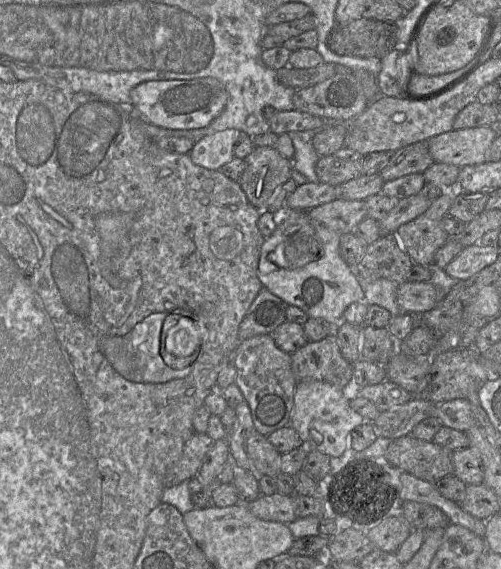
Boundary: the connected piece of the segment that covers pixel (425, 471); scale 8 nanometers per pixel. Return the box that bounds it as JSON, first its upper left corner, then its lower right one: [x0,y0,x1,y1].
[385,434,452,483]

